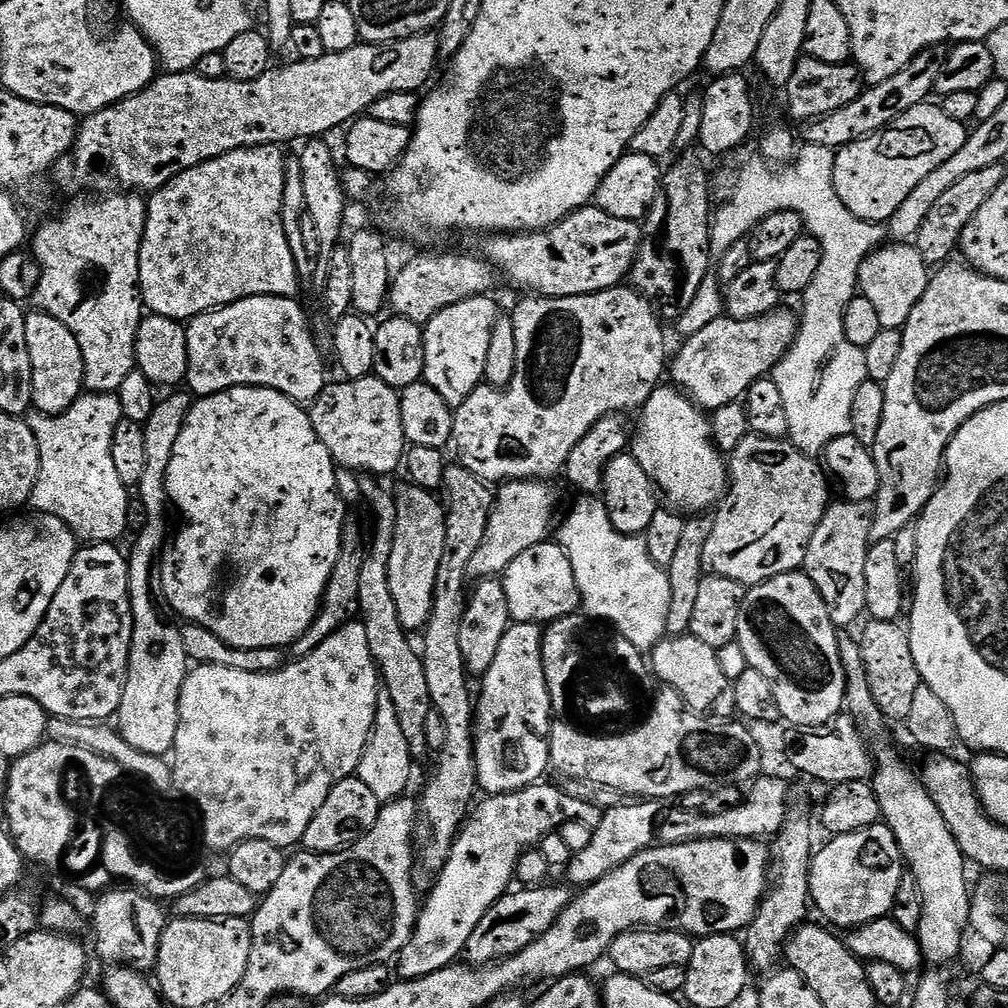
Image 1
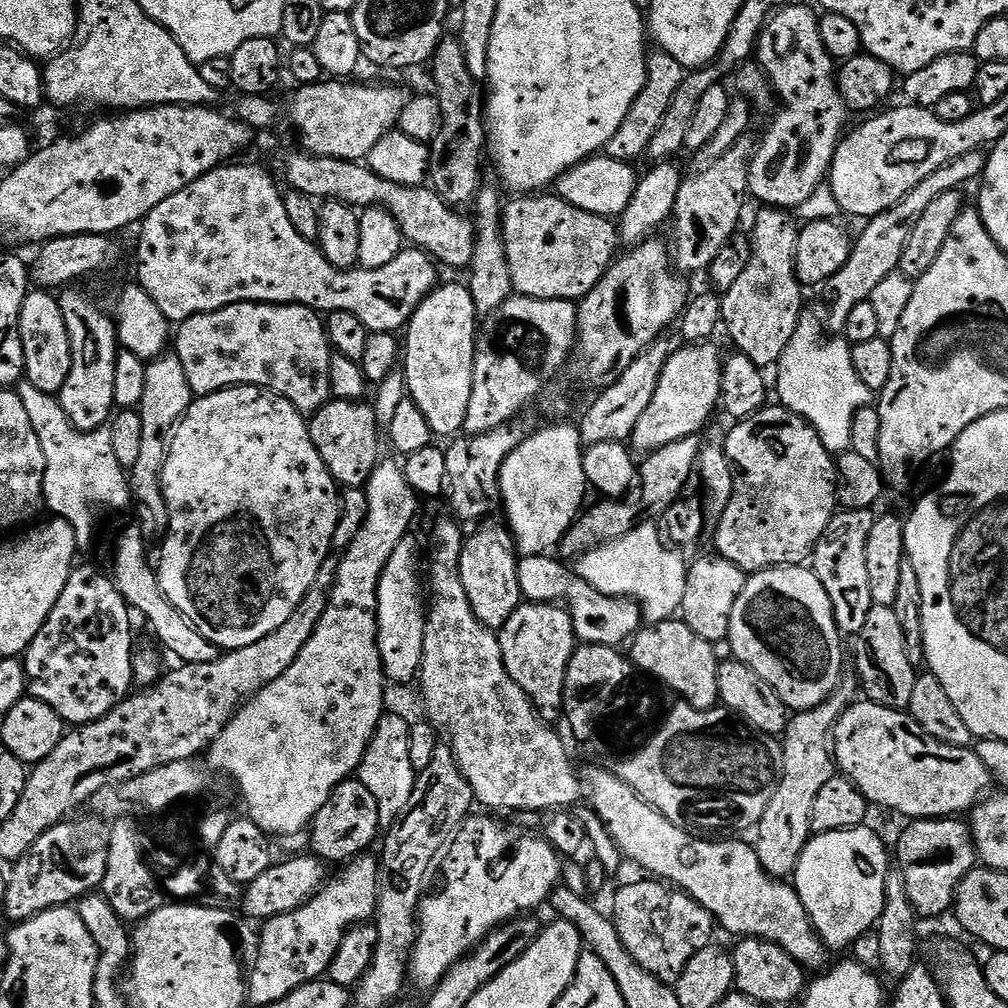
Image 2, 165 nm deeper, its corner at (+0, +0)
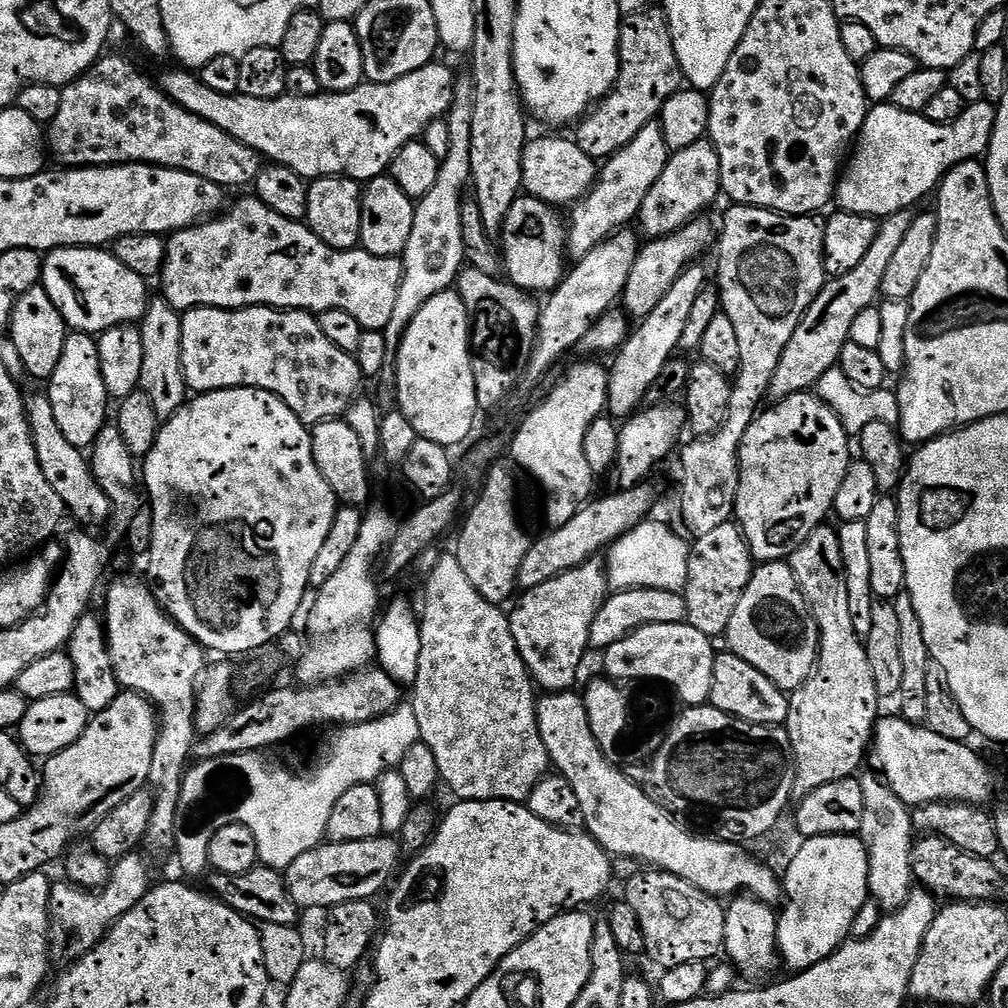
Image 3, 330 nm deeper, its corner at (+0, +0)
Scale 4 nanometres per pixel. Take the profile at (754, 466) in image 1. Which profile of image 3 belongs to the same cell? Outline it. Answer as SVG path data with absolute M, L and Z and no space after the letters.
M811 391L799 392L793 396L787 396L786 399L773 403L768 407L765 407L757 415L756 419L752 421L752 425L746 430L746 434L742 438L738 449L738 479L735 481L734 487L734 520L740 531L744 534L744 540L748 544L748 549L752 551L753 557L757 561L780 562L785 558L791 557L793 541L797 538L807 536L813 528L823 525L827 521L824 519L827 518L828 512L830 516L830 513L833 511L836 488L840 485L840 481L844 479L844 474L850 467L850 459L848 460L848 440L850 440L850 434L842 426L838 414L834 414L834 410L828 403L825 400L821 400L819 396L813 394Z

